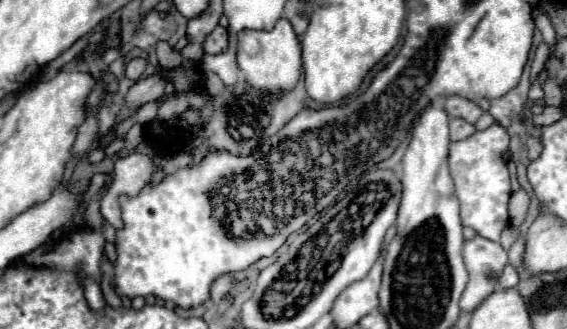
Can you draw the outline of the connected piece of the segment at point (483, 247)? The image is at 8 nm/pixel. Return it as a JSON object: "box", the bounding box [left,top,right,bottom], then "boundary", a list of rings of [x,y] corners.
{"box":[459,237,507,313],"boundary":[[[475,237],[463,245],[463,261],[469,273],[469,283],[459,307],[463,313],[473,313],[491,293],[499,289],[499,277],[507,265],[507,251],[495,241]]]}

